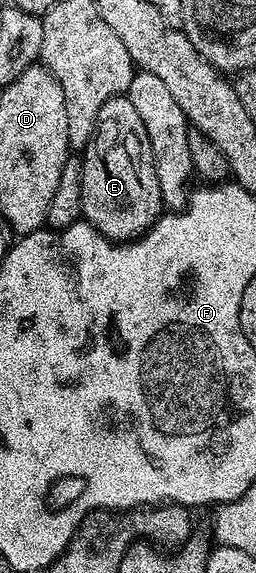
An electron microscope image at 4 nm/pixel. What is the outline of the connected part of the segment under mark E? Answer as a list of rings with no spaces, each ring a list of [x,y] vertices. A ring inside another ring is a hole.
[[[125,95],[104,101],[81,161],[82,219],[109,239],[141,239],[163,214],[164,204],[160,181],[156,177],[154,154],[148,141],[148,129],[144,129],[140,113],[136,113],[132,101]]]

